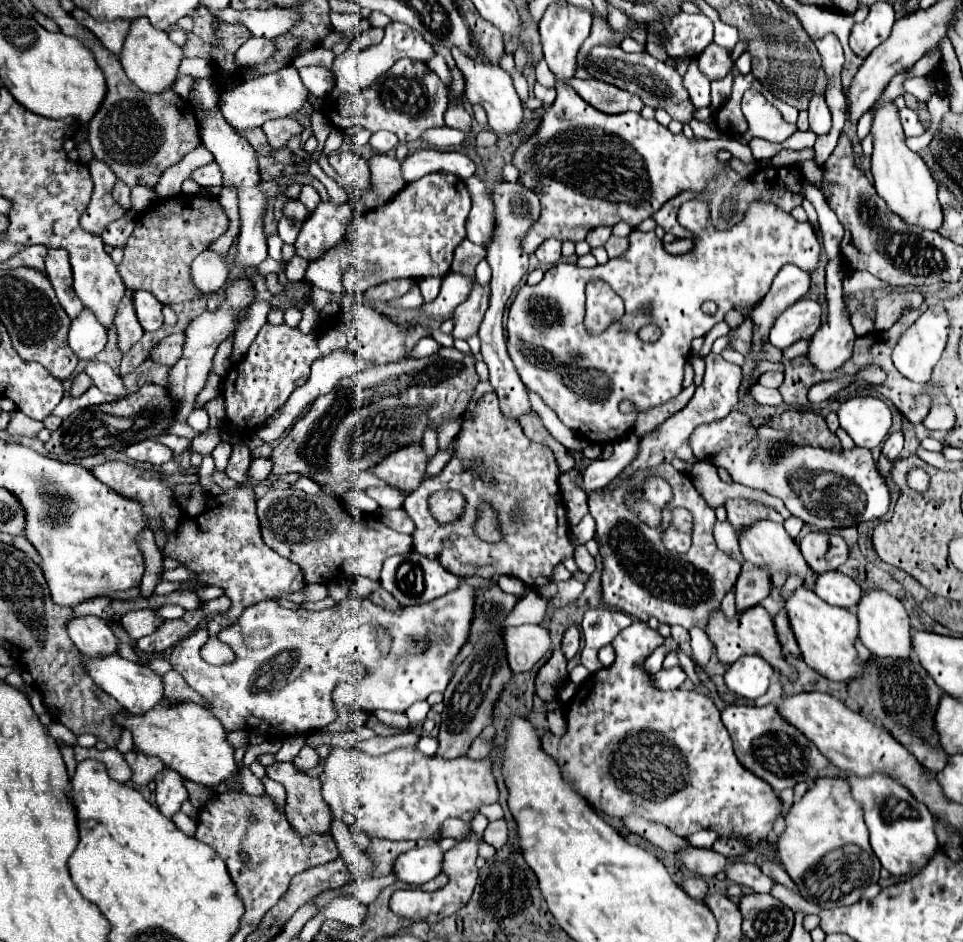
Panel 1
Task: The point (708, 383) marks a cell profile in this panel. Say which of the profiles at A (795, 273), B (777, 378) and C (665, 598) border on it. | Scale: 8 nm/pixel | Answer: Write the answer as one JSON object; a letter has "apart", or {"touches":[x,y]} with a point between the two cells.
{"A":{"touches":[738,393]},"B":"apart","C":{"touches":[637,470]}}

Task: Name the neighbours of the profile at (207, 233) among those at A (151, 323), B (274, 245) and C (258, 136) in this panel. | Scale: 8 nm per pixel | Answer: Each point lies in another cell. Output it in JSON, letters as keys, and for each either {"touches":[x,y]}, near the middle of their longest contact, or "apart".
{"A":{"touches":[152,294]},"B":"apart","C":"apart"}

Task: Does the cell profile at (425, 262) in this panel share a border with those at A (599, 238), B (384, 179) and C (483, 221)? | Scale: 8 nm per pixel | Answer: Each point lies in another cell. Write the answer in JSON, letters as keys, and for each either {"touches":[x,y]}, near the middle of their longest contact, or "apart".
{"A":"apart","B":{"touches":[393,198]},"C":{"touches":[470,207]}}

